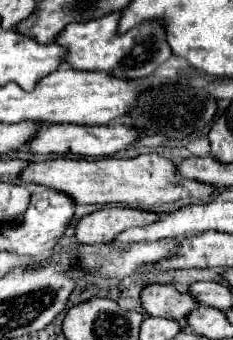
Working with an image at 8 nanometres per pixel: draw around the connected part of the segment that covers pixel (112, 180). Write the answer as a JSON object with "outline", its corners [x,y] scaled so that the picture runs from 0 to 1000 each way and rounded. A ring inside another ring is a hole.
{"outline":[[[605,453],[579,465],[227,465],[133,482],[73,541],[176,541],[296,571],[330,600],[519,600],[571,612],[648,612],[691,594],[837,588],[897,594],[931,553],[863,541],[854,529],[785,529],[760,518],[760,488],[682,453]]]}

